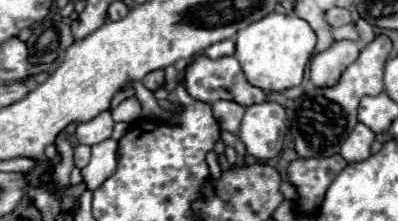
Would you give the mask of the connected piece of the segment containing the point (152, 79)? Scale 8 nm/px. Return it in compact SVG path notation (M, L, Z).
M155 70L155 72L149 72L145 78L143 78L143 84L145 88L149 88L151 92L155 92L157 88L161 88L165 82L165 72L163 70Z

